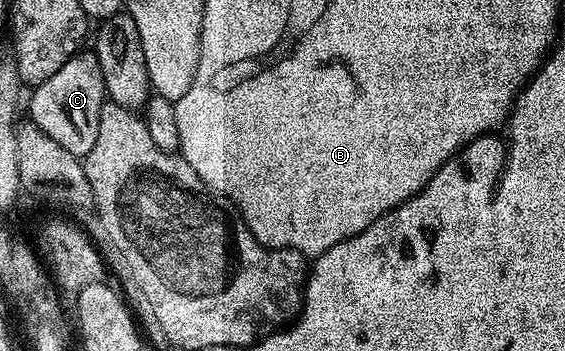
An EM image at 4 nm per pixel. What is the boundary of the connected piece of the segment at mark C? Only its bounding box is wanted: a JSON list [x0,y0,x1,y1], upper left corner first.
[29,50,106,157]

